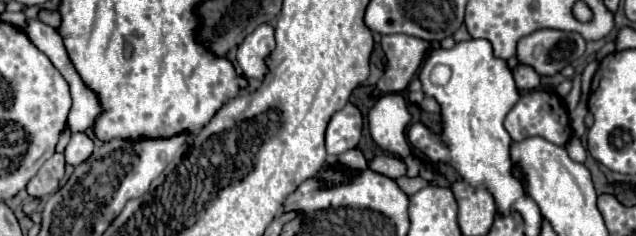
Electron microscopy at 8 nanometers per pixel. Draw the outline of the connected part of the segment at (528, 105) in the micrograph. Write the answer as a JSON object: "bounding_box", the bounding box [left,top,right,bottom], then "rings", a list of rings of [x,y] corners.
{"bounding_box":[504,91,570,145],"rings":[[[530,91],[530,93],[522,93],[522,97],[518,99],[518,103],[508,111],[506,119],[504,119],[504,127],[510,133],[512,141],[522,141],[526,137],[544,137],[546,141],[552,141],[556,145],[566,145],[566,141],[570,139],[570,119],[568,119],[568,111],[564,105],[564,99],[560,95],[556,95],[554,91]]]}

